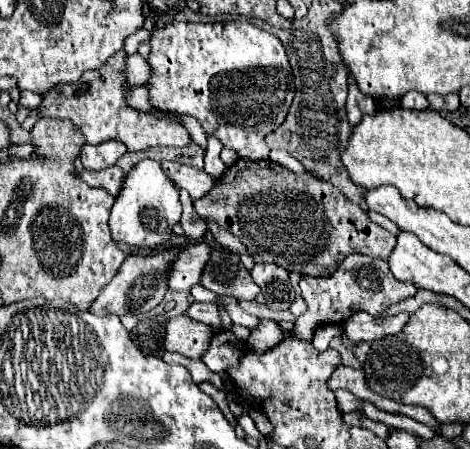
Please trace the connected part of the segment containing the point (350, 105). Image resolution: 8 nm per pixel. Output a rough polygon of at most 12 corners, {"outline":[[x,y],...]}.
{"outline":[[349,78],[347,116],[355,126],[365,114],[373,114],[375,102]]}

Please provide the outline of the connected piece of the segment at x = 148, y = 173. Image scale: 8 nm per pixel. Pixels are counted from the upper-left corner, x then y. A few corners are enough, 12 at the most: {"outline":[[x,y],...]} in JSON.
{"outline":[[141,160],[117,196],[115,242],[157,248],[181,220],[177,186]]}

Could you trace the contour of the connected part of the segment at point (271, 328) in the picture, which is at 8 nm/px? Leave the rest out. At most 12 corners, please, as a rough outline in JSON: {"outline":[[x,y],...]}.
{"outline":[[259,320],[247,346],[267,352],[287,338],[281,326]]}

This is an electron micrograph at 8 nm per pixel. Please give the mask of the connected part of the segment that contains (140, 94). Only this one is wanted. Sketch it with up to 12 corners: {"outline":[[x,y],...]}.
{"outline":[[145,85],[131,87],[125,98],[131,108],[151,110]]}

